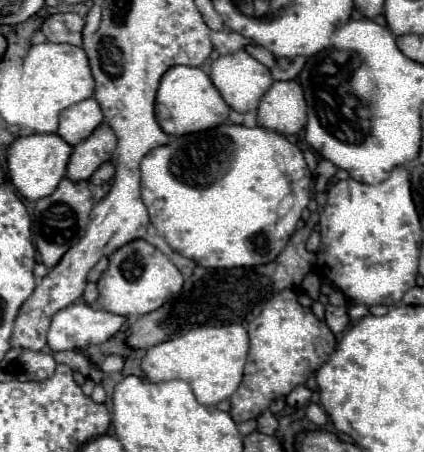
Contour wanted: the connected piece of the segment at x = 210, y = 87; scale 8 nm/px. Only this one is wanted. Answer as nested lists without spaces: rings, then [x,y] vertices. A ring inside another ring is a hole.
[[[175,65],[163,77],[157,89],[155,115],[161,129],[169,135],[187,135],[229,121],[229,105],[201,67]]]

